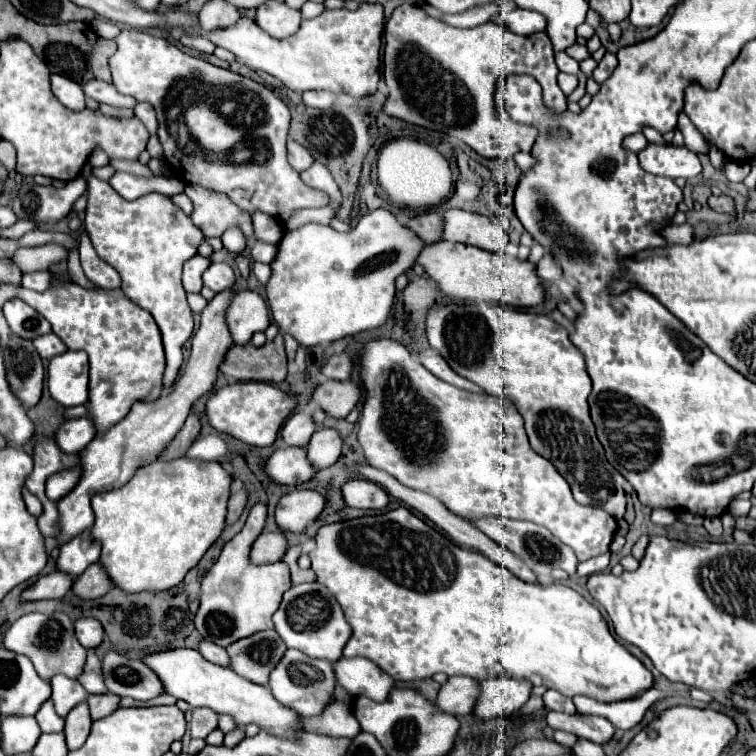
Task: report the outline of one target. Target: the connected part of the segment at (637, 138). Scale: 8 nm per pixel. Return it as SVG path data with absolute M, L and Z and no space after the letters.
M634 134L634 136L628 136L626 140L624 140L624 146L628 148L628 150L632 150L632 152L642 152L646 146L648 146L648 140L644 138L644 134Z

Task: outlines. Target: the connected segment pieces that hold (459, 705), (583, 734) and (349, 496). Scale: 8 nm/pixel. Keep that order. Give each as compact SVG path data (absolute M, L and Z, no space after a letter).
M452 676L440 688L434 704L448 712L450 716L466 716L472 712L472 706L478 696L478 682L468 676Z
M566 716L566 732L576 734L578 738L590 740L594 744L606 744L614 738L614 726L600 716Z
M348 480L342 486L342 498L346 506L360 510L380 510L388 504L388 494L368 480Z

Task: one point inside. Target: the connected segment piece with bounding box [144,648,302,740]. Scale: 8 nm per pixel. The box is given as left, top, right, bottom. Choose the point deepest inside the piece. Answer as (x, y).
(185, 674)

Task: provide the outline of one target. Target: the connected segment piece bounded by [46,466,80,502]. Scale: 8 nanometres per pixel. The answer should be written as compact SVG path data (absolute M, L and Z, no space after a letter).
M80 466L78 468L70 468L70 472L58 472L56 476L52 476L46 482L46 496L52 502L58 502L64 494L70 492L70 488L78 482L80 478Z

